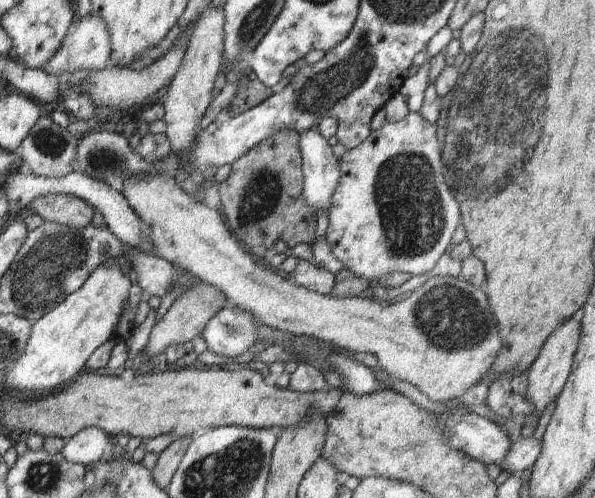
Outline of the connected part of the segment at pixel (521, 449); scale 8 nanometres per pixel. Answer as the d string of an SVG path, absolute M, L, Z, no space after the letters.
M535 436L519 438L511 444L501 467L506 471L511 471L511 473L520 474L537 461L541 450L542 439Z

